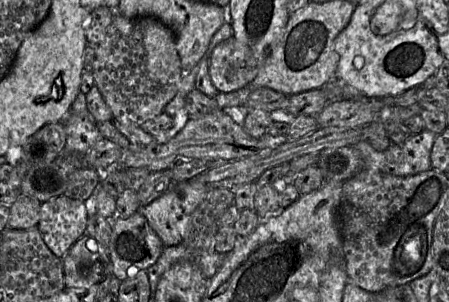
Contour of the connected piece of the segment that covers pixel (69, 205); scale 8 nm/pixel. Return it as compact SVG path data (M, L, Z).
M64 194L50 198L42 203L37 225L43 241L63 258L86 234L85 204Z

